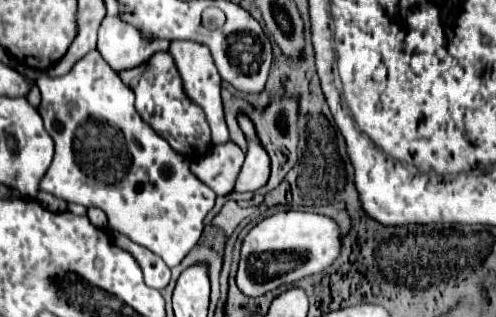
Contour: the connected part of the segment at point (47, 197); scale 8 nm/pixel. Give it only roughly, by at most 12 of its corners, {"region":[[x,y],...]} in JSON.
{"region":[[40,191],[38,201],[50,211],[66,211],[68,203]]}

